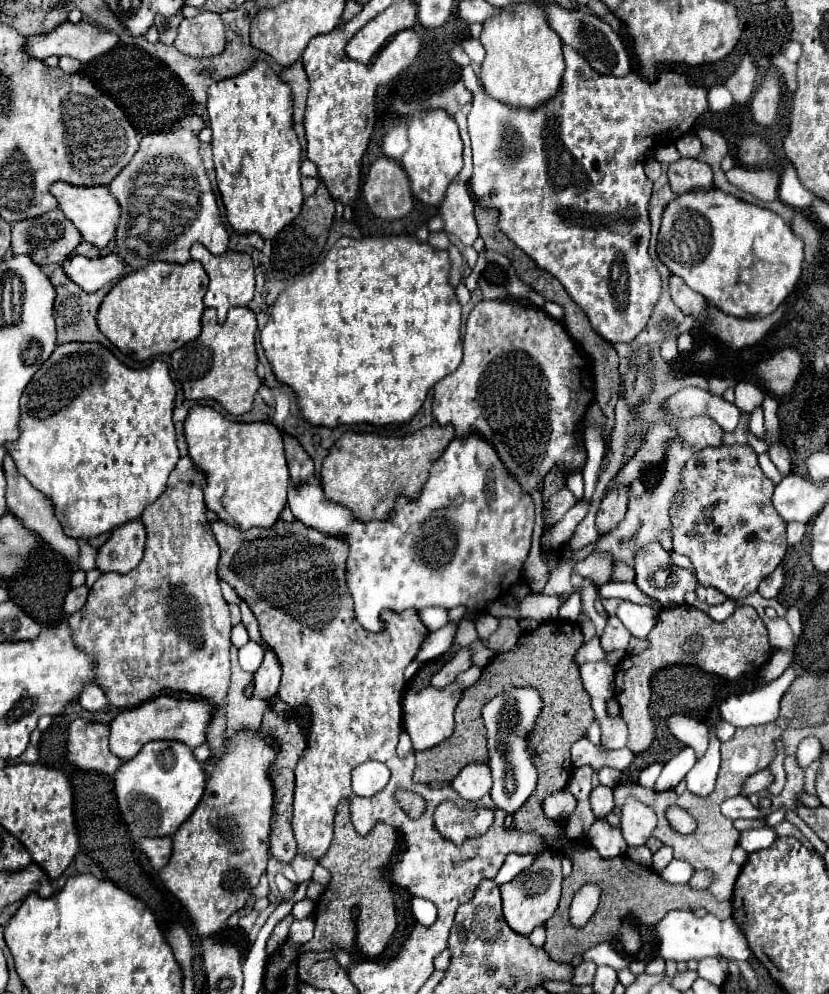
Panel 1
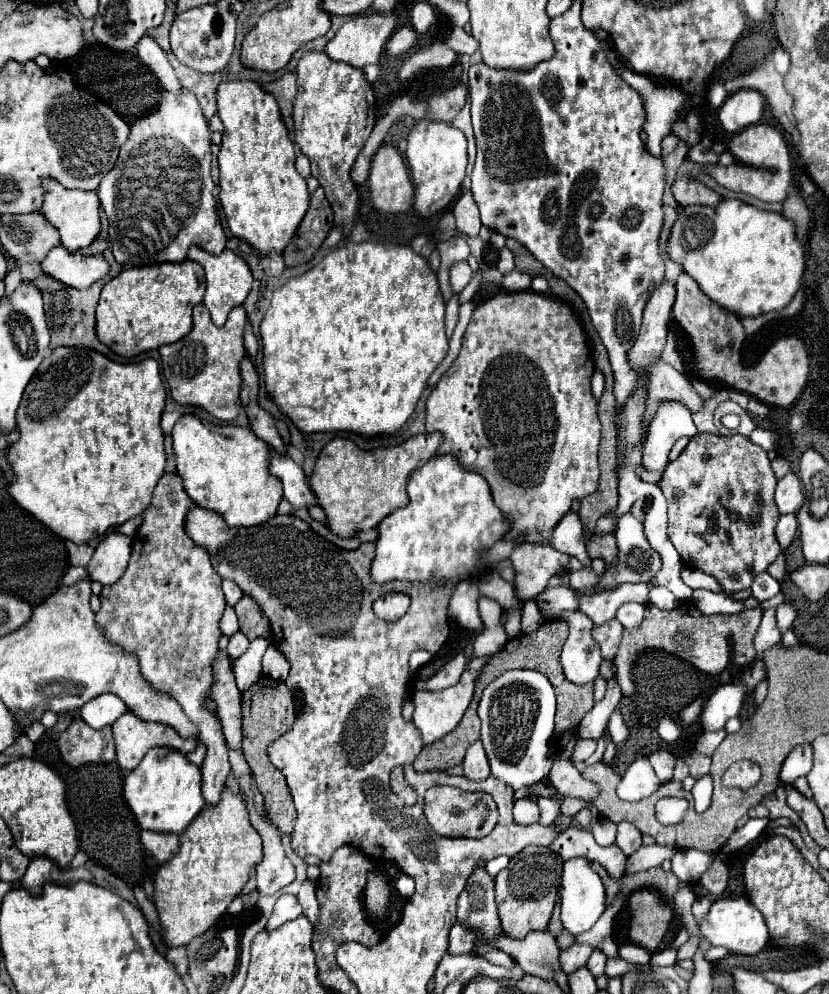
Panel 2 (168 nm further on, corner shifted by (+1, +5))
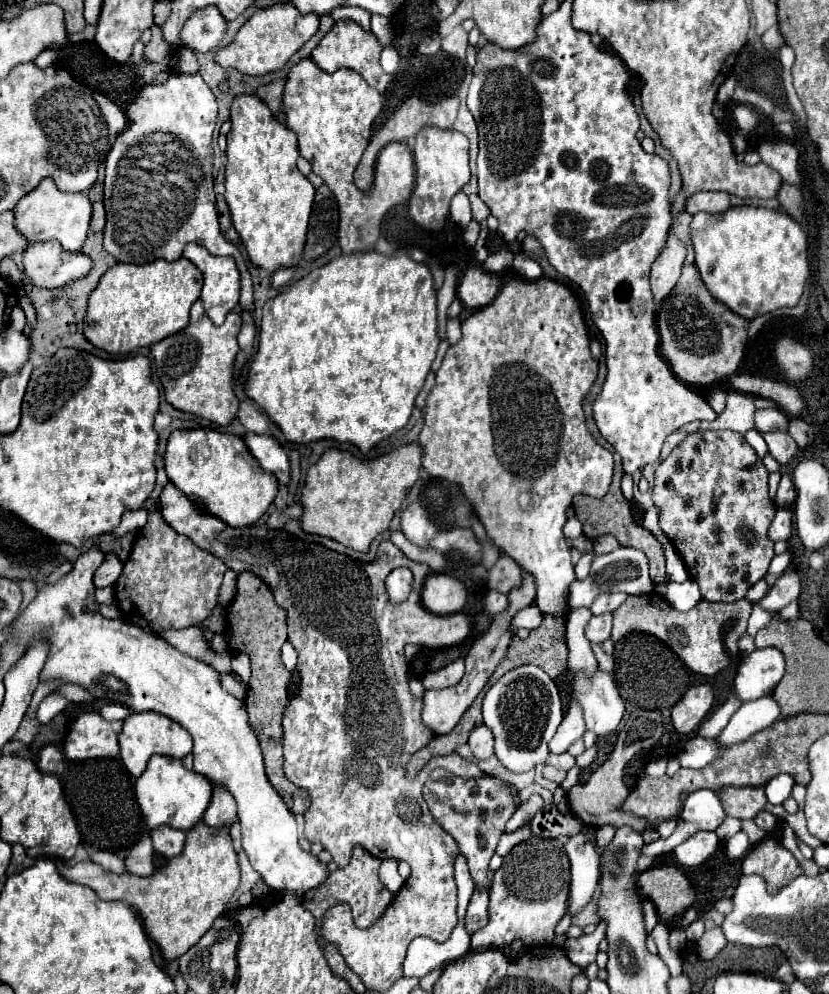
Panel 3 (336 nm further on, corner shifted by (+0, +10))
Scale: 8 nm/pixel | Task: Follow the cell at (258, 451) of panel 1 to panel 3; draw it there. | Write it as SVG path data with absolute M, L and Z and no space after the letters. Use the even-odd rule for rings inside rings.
M213 428L171 432L165 452L165 472L189 500L195 500L201 508L235 528L257 522L269 510L279 490L275 476L259 468L241 436Z

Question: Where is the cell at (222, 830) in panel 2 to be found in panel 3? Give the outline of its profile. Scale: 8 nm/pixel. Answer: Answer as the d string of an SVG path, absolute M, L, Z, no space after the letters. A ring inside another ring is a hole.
M201 822L185 834L187 840L183 852L147 878L127 874L117 876L91 860L69 866L67 862L55 858L55 866L63 878L91 886L99 898L121 900L129 906L135 906L145 922L149 936L159 944L163 958L175 960L211 928L216 918L225 913L229 898L239 886L237 852L233 848L229 828L211 828Z

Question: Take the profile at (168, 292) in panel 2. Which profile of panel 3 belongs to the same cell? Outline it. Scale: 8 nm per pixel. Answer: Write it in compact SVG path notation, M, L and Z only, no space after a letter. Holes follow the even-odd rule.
M187 258L175 262L155 260L149 264L115 264L99 280L89 296L85 316L85 338L111 354L127 354L135 348L151 346L183 330L189 310L201 296L203 276Z

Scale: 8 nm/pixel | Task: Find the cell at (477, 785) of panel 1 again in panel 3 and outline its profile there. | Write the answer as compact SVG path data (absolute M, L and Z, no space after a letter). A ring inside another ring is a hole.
M485 724L471 730L467 744L477 760L487 760L493 754L493 734L489 728L485 728Z

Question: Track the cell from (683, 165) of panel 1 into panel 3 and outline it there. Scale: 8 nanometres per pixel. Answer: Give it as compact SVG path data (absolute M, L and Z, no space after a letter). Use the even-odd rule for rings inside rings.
M697 192L687 198L685 210L689 214L697 212L725 212L729 208L729 194L727 192Z

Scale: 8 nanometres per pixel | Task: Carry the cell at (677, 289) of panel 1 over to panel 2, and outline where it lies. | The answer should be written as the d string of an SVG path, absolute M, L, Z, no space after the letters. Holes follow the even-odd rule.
M686 273L678 277L676 291L678 293L676 293L676 303L672 307L672 317L690 337L694 359L688 367L692 373L696 373L704 381L720 379L728 387L756 397L758 401L774 407L790 407L798 399L810 375L810 359L804 349L804 343L798 337L778 339L754 367L746 367L740 361L740 347L744 337L744 327L740 323L740 317L716 305L708 295L702 293L698 283Z

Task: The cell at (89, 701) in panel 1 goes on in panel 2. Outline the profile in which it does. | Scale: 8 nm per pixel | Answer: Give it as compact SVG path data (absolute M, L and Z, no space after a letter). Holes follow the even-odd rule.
M100 695L92 701L88 701L80 709L80 717L94 729L112 725L120 715L124 715L128 707L114 695Z

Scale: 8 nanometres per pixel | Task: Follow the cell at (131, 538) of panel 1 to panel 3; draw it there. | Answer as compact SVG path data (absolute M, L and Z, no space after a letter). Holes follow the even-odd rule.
M107 552L103 564L97 568L97 572L93 576L95 586L97 588L105 588L105 586L115 584L119 574L121 574L121 568L123 568L123 562L119 560L119 556L115 552Z

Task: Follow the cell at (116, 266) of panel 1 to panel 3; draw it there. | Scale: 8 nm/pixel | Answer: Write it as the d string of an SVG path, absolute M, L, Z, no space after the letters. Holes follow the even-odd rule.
M55 240L29 244L23 256L25 276L33 286L61 288L87 276L93 262L83 252L65 252Z

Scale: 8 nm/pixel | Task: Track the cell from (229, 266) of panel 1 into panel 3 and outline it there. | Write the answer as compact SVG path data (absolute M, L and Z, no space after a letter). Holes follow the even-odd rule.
M187 244L183 256L203 272L205 284L201 300L207 316L213 320L213 324L223 324L227 312L239 304L241 294L241 272L235 264L235 258L211 256L199 244Z

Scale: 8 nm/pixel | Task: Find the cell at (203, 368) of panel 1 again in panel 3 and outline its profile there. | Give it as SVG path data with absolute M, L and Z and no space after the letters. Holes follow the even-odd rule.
M197 300L191 308L191 318L185 330L151 346L157 366L157 378L165 388L167 402L183 412L197 414L215 424L227 426L239 408L233 392L233 362L239 352L237 334L241 330L241 312L231 310L221 326L215 326L205 314L203 302Z

